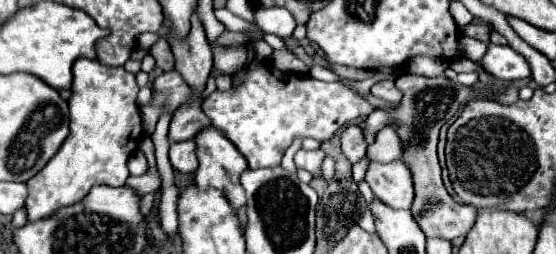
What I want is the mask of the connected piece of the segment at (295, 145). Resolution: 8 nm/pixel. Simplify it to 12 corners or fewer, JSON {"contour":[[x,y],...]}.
{"contour":[[297,137],[285,151],[282,167],[291,173],[297,171],[294,155],[301,148],[302,138]]}

